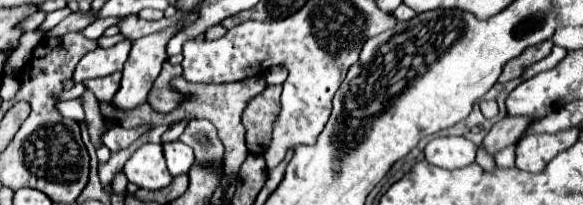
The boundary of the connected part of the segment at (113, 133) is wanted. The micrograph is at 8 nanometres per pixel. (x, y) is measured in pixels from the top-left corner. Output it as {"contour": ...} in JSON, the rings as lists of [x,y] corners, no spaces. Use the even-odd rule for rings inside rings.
{"contour":[[[143,124],[139,128],[133,128],[133,130],[111,130],[103,134],[103,144],[111,150],[111,152],[117,152],[117,150],[123,150],[123,148],[129,148],[139,136],[143,136],[145,132],[149,132],[153,126],[149,124]]]}

